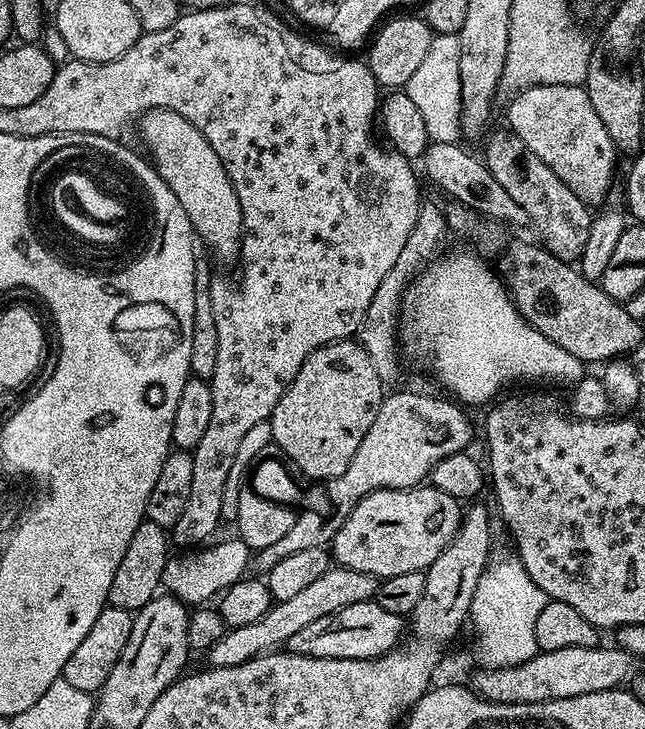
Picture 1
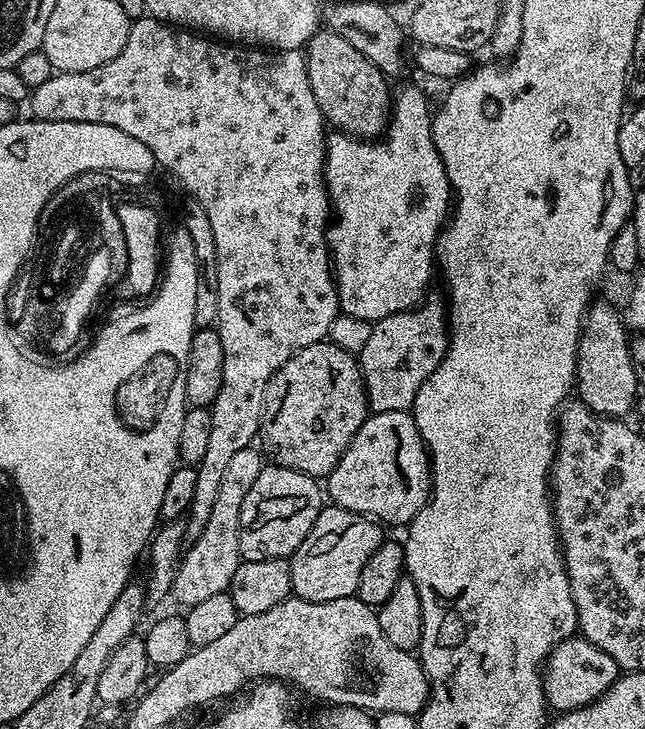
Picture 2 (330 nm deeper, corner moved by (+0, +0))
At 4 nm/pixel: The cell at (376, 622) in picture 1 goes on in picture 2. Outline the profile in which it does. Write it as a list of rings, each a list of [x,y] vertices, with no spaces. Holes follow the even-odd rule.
[[[577,634],[553,646],[551,656],[543,665],[542,675],[545,696],[550,698],[551,707],[562,713],[578,710],[606,694],[606,690],[610,690],[610,686],[622,675],[622,669],[614,658],[610,658],[610,654],[606,654],[606,650],[598,650],[598,646]]]

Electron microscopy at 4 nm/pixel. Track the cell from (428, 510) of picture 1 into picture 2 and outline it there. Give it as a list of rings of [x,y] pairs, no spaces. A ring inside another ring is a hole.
[[[335,506],[321,507],[318,518],[306,534],[302,546],[292,553],[292,591],[299,599],[330,602],[334,598],[356,595],[362,566],[386,539],[385,529],[377,521]]]

